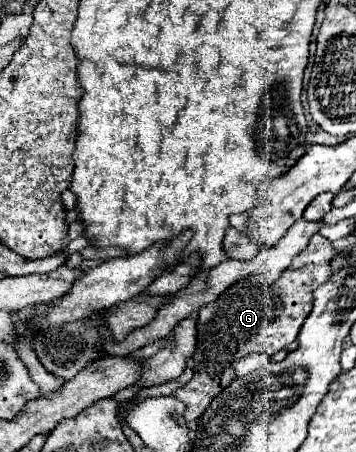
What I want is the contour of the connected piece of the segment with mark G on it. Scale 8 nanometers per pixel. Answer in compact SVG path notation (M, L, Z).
M314 234L306 250L302 250L302 254L294 258L294 262L280 274L280 278L272 286L254 288L252 280L244 278L242 282L236 282L228 290L224 290L214 302L198 310L194 378L186 386L172 392L174 398L186 404L184 418L188 422L196 420L210 406L210 402L236 378L236 360L254 352L264 352L272 356L298 338L298 330L302 328L314 306L316 286L324 284L332 274L330 258L334 258L332 242L320 234Z

